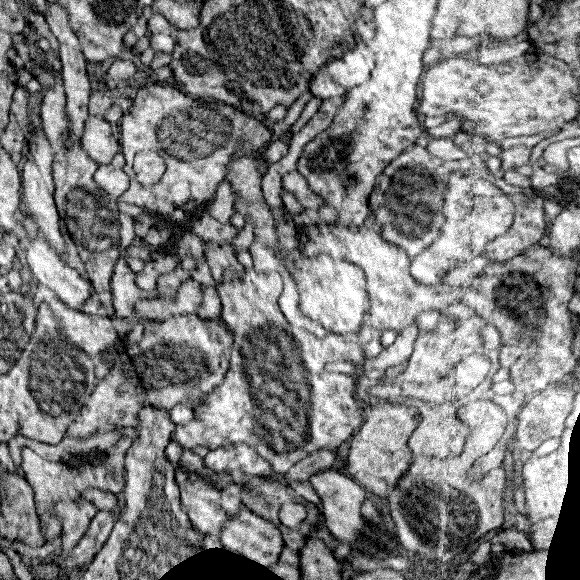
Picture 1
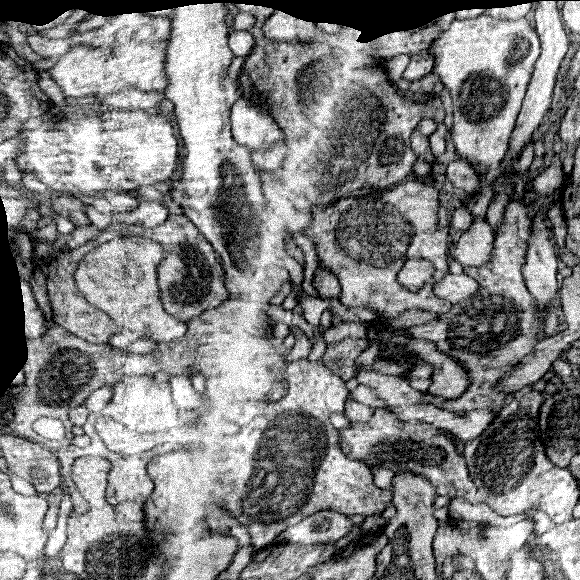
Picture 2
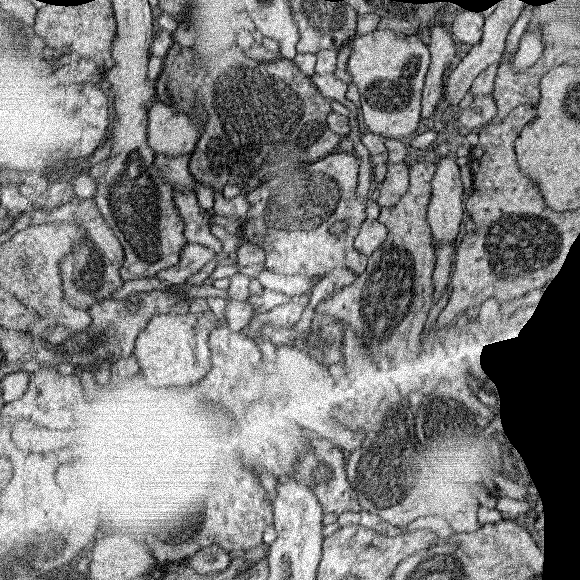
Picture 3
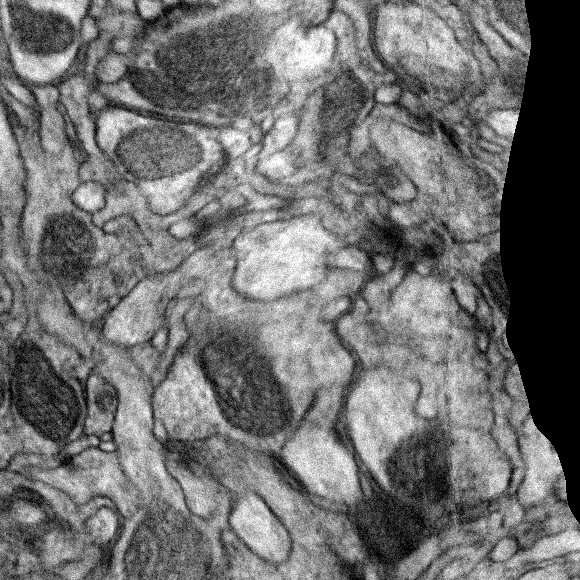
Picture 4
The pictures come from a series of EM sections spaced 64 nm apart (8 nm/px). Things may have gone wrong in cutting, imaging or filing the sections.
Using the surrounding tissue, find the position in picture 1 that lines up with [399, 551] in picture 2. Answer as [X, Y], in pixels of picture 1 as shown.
[158, 486]

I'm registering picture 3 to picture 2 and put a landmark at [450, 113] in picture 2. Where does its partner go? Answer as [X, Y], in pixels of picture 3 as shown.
[359, 102]

